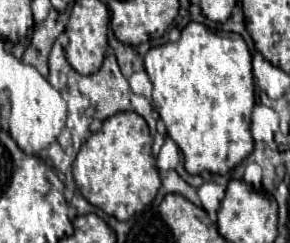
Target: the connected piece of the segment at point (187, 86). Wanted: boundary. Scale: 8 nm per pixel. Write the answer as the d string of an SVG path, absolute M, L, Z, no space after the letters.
M190 21L178 41L152 47L146 53L144 69L154 85L152 103L168 135L184 153L188 173L228 173L252 153L250 113L256 97L252 57L242 35L210 31L202 23Z

